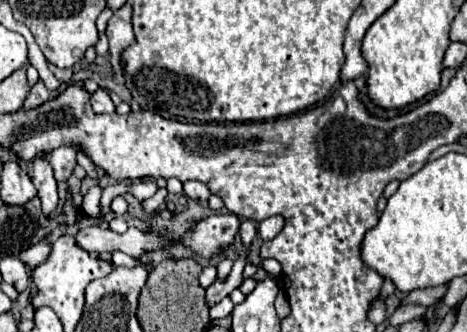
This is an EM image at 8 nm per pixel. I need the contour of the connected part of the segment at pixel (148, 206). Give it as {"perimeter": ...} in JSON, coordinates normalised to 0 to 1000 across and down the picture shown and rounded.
{"perimeter":[[[340,566],[340,572],[336,572],[336,584],[332,584],[328,596],[319,596],[319,602],[306,602],[306,608],[302,608],[306,639],[332,639],[332,633],[353,608],[353,596],[358,596],[358,572],[353,572],[353,566]]]}

